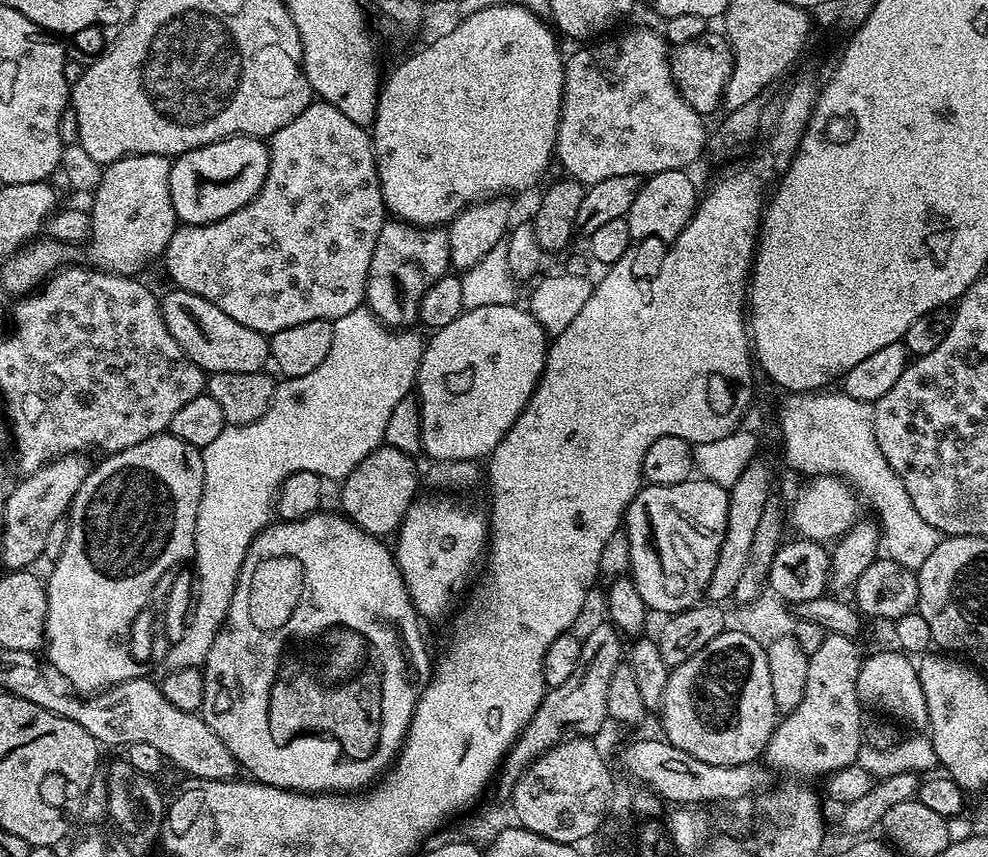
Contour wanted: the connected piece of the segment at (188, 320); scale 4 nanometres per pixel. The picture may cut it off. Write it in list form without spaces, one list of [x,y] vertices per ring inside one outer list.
[[[171,290],[159,297],[160,313],[178,346],[205,373],[233,372],[234,374],[250,374],[261,371],[270,360],[268,350],[269,337],[258,330],[250,330],[250,326],[242,326],[242,322],[234,322],[230,314],[218,310],[214,302],[206,302],[193,292]]]

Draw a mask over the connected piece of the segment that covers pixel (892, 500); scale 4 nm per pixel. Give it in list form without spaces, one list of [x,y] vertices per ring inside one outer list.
[[[843,392],[826,393],[793,393],[785,395],[781,402],[776,424],[787,464],[808,478],[835,475],[848,481],[866,502],[868,500],[876,508],[885,555],[907,568],[920,568],[940,544],[942,534],[918,514],[902,478],[895,474],[879,449],[878,438],[874,435],[872,405],[850,398]]]

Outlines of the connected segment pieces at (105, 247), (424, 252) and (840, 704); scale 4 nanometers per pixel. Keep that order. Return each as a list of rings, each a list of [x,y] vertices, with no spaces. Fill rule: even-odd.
[[[158,154],[124,156],[107,165],[92,197],[92,234],[86,241],[87,263],[102,272],[135,277],[148,260],[159,261],[176,232],[176,211],[170,202],[172,160]]]
[[[385,219],[382,230],[378,230],[378,242],[374,242],[374,258],[370,258],[367,307],[387,328],[411,329],[417,323],[426,290],[449,272],[450,242],[443,227],[417,228],[403,220]]]
[[[838,633],[828,634],[825,635],[822,646],[818,646],[818,650],[814,650],[814,654],[809,656],[808,669],[806,670],[806,690],[804,691],[802,702],[798,702],[798,706],[795,710],[787,713],[787,715],[777,723],[766,749],[766,760],[769,760],[767,763],[771,765],[773,769],[776,767],[778,771],[789,772],[792,776],[821,776],[821,778],[827,778],[831,776],[833,772],[842,770],[846,766],[850,766],[859,761],[860,749],[862,747],[862,724],[860,728],[860,712],[862,713],[862,705],[858,698],[858,690],[856,687],[858,686],[858,670],[860,669],[862,652],[856,649],[856,645],[858,645],[857,641],[850,637],[844,637],[842,634]]]

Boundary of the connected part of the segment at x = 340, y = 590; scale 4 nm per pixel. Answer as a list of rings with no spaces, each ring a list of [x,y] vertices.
[[[321,510],[301,520],[273,522],[252,539],[242,562],[230,610],[220,627],[220,633],[214,638],[214,646],[210,646],[210,654],[202,665],[204,721],[211,726],[214,734],[218,734],[218,738],[222,738],[226,750],[234,754],[237,765],[243,771],[245,768],[248,771],[245,773],[251,779],[275,788],[289,788],[291,792],[355,794],[379,780],[404,745],[404,736],[408,733],[416,709],[416,699],[420,697],[420,672],[428,668],[424,640],[420,637],[421,621],[406,590],[400,568],[396,565],[393,549],[389,545],[387,548],[384,545],[387,543],[381,537],[366,534],[366,530],[359,528],[347,516],[335,515],[331,516],[327,510]]]

